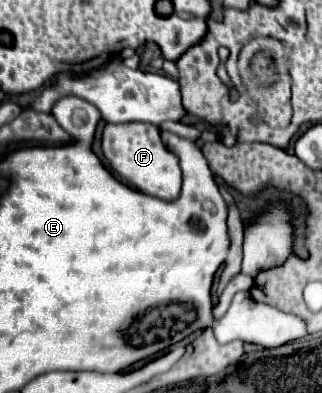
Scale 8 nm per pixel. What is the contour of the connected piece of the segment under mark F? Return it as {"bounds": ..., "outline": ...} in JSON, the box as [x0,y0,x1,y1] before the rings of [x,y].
{"bounds":[101,121,181,201],"outline":[[[133,121],[127,125],[107,123],[103,129],[101,147],[111,169],[124,183],[147,195],[171,201],[177,199],[181,191],[179,157],[163,145],[159,133],[161,133],[159,127],[153,123],[141,123],[141,121]]]}

